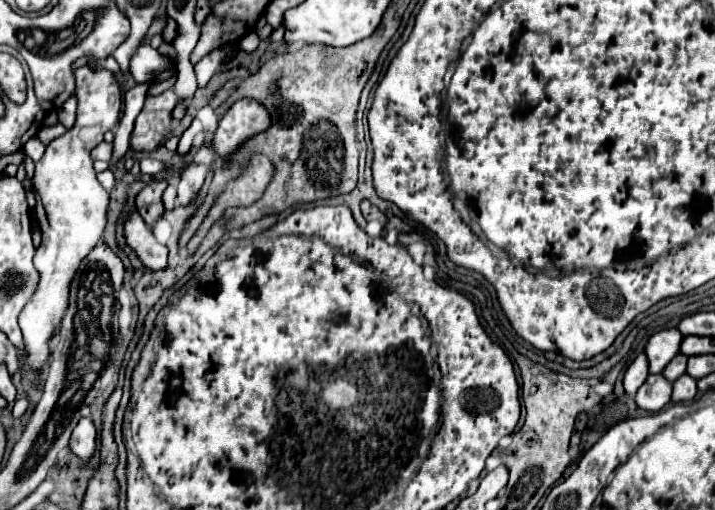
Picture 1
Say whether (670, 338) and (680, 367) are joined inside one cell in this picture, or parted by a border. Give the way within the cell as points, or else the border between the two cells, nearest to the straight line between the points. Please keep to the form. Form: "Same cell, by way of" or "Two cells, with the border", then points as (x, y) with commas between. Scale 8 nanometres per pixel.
Two cells, with the border (662, 374), (662, 372), (665, 370), (665, 367), (669, 365), (670, 360), (673, 360), (675, 358), (675, 355), (678, 355), (680, 352)

